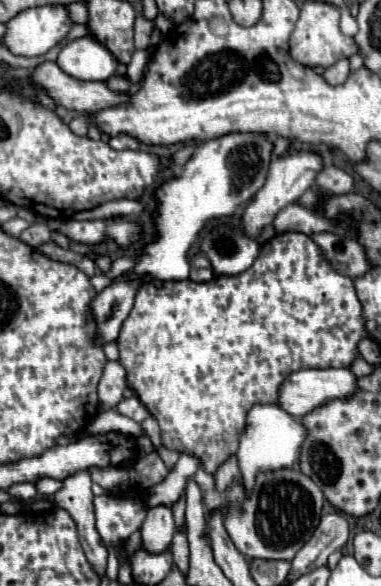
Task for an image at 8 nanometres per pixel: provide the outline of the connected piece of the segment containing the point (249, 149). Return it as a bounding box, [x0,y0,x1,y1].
[91,132,273,342]

